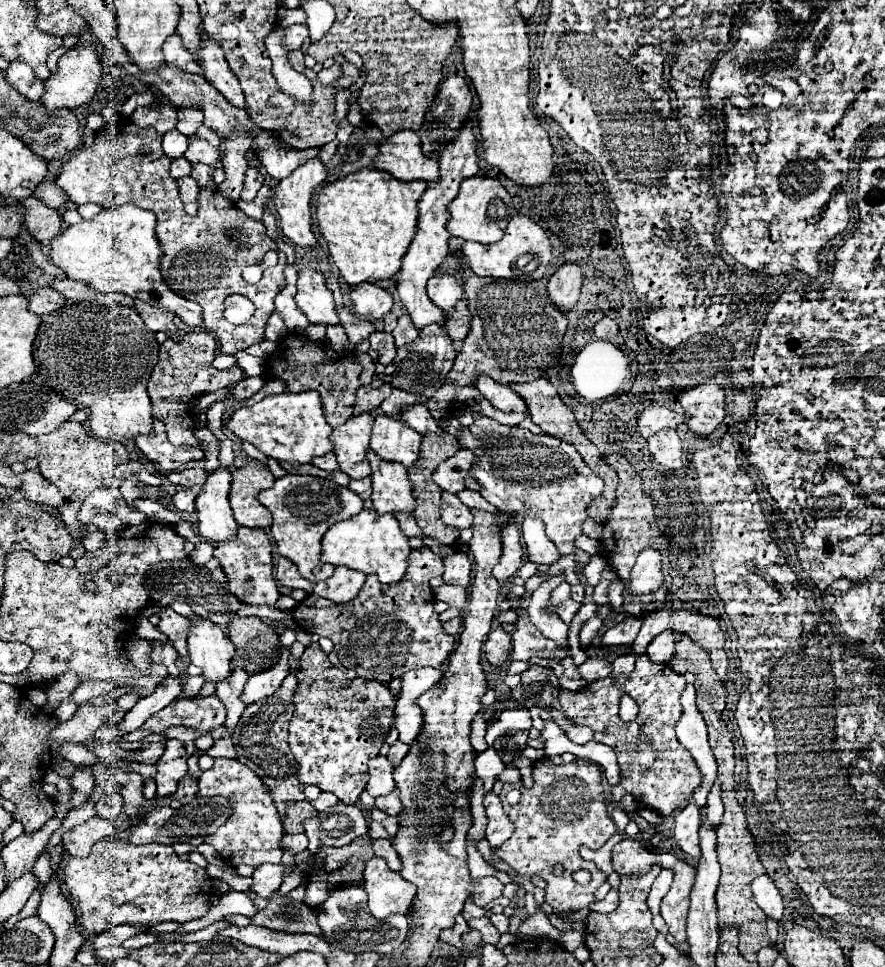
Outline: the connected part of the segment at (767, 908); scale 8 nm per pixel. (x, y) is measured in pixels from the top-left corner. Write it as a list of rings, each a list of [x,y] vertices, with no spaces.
[[[762,874],[752,882],[752,892],[756,898],[756,904],[772,918],[780,920],[784,914],[784,904],[782,904],[782,896],[778,892],[778,888],[774,886],[774,882]]]

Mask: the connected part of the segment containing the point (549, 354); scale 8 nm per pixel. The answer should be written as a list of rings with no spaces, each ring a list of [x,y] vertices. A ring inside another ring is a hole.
[[[450,236],[448,248],[450,248],[450,256],[456,254],[456,258],[460,258],[460,272],[462,272],[460,280],[462,280],[464,296],[468,300],[468,310],[474,316],[470,322],[470,332],[462,340],[454,366],[446,382],[436,390],[436,396],[416,398],[416,394],[408,394],[404,390],[394,388],[392,394],[380,404],[382,412],[396,420],[402,420],[404,408],[414,404],[428,406],[432,418],[436,420],[450,418],[460,406],[456,400],[456,392],[464,386],[474,386],[474,380],[480,378],[480,374],[488,374],[492,380],[500,382],[502,386],[534,382],[534,378],[546,376],[546,372],[558,364],[558,358],[562,352],[566,316],[548,302],[546,294],[540,294],[534,286],[520,280],[478,278],[470,270],[468,258],[464,258],[462,254],[462,240],[456,236]]]

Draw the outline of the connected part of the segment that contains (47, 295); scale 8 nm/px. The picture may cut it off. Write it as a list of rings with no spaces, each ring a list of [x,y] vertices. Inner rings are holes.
[[[40,288],[30,296],[30,310],[38,316],[50,314],[54,310],[58,310],[60,306],[64,306],[66,298],[58,292],[54,292],[52,288]]]

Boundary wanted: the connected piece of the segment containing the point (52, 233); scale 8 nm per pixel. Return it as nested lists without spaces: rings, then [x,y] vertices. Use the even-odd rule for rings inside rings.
[[[30,196],[26,200],[20,202],[22,206],[26,206],[26,216],[24,216],[24,224],[28,228],[28,232],[40,242],[46,244],[52,238],[56,238],[56,234],[60,234],[62,230],[62,214],[58,210],[48,208],[46,204],[42,204],[38,198]]]

